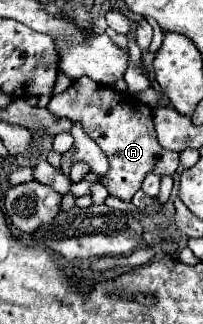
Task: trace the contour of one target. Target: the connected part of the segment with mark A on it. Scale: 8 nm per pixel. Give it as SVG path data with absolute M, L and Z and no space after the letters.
M81 77L71 83L71 87L59 95L53 95L49 101L49 111L55 117L69 117L79 121L87 135L103 149L109 157L109 171L101 179L109 195L119 197L121 201L131 201L139 191L147 173L173 175L179 165L179 153L166 150L157 143L157 133L153 129L153 111L129 91L121 93L111 85L97 85L89 77Z

